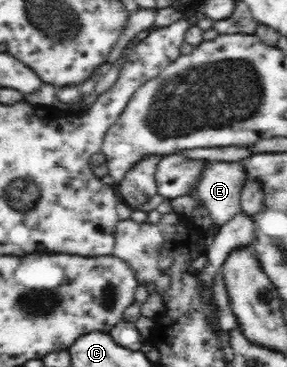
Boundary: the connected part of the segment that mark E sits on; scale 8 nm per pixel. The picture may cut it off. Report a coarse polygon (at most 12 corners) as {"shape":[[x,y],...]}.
{"shape":[[207,161],[199,203],[216,229],[240,214],[239,162]]}

